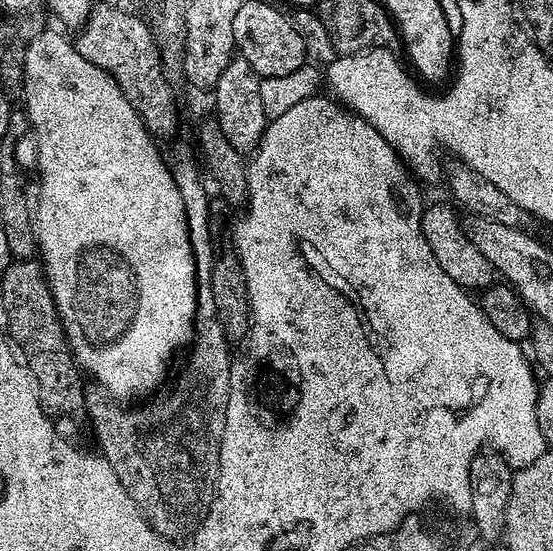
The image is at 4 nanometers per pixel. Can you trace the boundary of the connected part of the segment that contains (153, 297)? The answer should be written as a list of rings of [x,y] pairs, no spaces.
[[[49,35],[37,36],[26,45],[21,91],[22,98],[27,99],[25,115],[34,118],[35,125],[39,127],[39,160],[43,160],[43,204],[39,204],[39,222],[35,224],[37,252],[41,257],[43,273],[47,276],[51,301],[55,303],[55,312],[63,323],[63,332],[67,335],[67,344],[71,347],[76,365],[86,375],[88,372],[112,401],[135,402],[138,401],[135,400],[138,396],[152,395],[150,392],[162,382],[163,375],[167,372],[167,363],[174,358],[175,352],[182,353],[195,335],[197,281],[195,256],[191,252],[191,236],[187,233],[185,206],[168,161],[163,161],[157,146],[159,144],[143,124],[140,109],[133,103],[132,97],[109,73],[95,66],[93,62],[83,60],[70,39],[67,41],[63,36]]]

